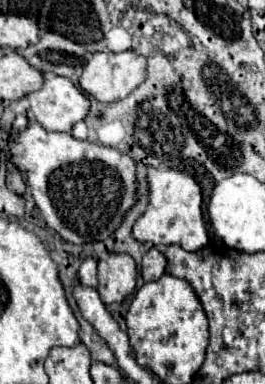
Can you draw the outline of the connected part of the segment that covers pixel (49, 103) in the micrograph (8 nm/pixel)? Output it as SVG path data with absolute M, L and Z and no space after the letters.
M45 75L41 89L29 93L27 99L29 117L49 131L71 131L89 113L89 101L83 91L59 75Z

